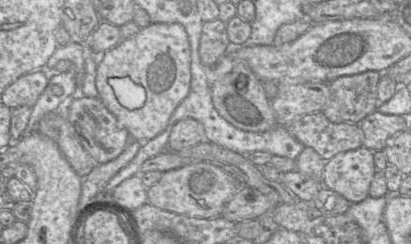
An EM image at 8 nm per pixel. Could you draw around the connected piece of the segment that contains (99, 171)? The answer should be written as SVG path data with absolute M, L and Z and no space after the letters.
M136 141L125 148L114 160L97 164L92 171L82 179L79 207L98 196L108 182L135 157L141 146L142 144Z

